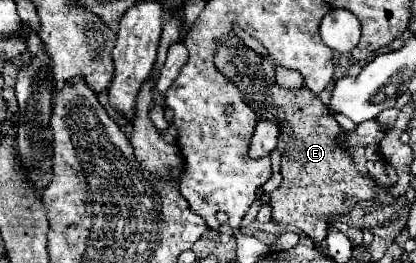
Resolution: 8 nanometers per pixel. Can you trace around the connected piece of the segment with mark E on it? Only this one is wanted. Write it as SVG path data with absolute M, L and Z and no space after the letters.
M235 33L225 35L219 43L219 49L215 51L215 57L213 57L215 69L219 69L221 75L227 75L241 89L243 101L257 113L259 121L273 121L279 125L277 151L281 153L283 183L281 183L279 191L269 193L269 205L273 209L271 221L279 227L297 225L299 231L303 231L307 237L311 237L315 241L315 245L319 245L327 237L327 223L335 215L347 215L355 207L355 203L359 203L359 201L377 199L379 185L369 175L361 175L355 169L353 159L351 159L351 151L343 143L343 129L331 117L331 113L327 113L327 105L323 105L321 99L311 89L301 87L301 89L293 91L293 89L285 89L277 83L269 85L261 73L261 57L253 49L245 47L243 41Z

